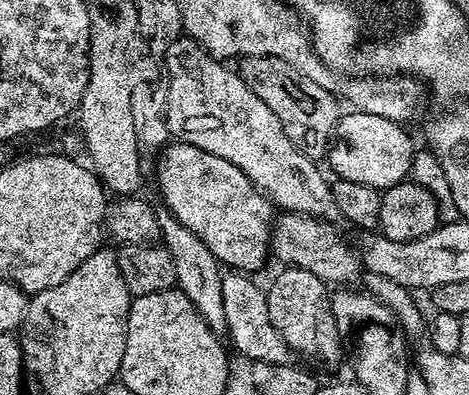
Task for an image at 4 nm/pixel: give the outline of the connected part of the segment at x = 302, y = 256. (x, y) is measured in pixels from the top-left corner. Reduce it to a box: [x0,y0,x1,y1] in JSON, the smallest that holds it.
[271,212,363,283]

